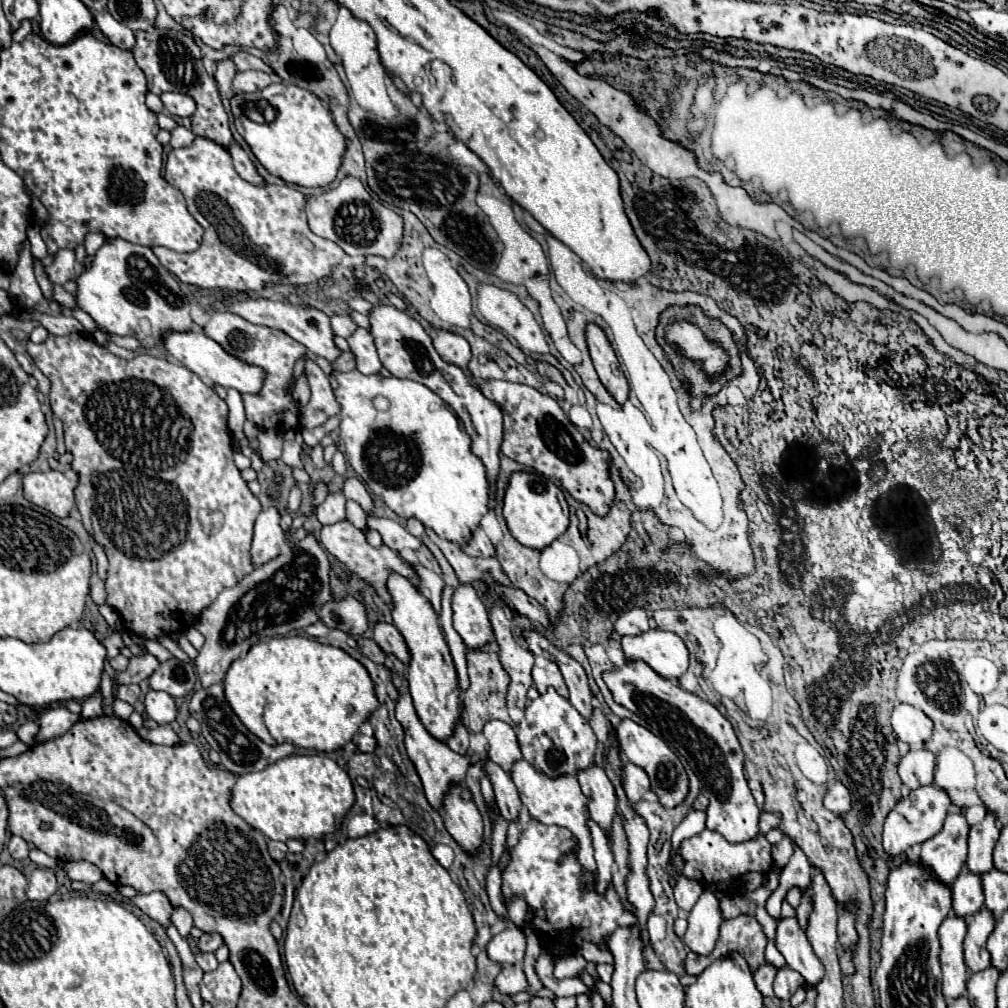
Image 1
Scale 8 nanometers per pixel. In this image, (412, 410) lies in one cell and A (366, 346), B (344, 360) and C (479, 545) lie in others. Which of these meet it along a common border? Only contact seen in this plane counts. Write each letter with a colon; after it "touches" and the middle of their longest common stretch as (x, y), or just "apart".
A: touches (365, 374)
B: touches (345, 371)
C: touches (470, 535)

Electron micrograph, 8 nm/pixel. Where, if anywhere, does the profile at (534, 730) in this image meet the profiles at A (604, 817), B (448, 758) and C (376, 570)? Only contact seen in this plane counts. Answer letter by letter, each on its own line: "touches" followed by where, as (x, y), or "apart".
A: touches (585, 768)
B: apart
C: apart

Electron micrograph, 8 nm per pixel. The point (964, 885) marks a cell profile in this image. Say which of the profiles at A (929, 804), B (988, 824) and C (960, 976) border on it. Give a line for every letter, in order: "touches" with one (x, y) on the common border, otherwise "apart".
A: apart
B: touches (972, 872)
C: touches (958, 916)

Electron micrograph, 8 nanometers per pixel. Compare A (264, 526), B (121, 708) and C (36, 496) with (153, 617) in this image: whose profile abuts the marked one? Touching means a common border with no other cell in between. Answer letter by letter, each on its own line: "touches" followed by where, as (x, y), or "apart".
A: touches (252, 539)
B: apart
C: touches (78, 476)

